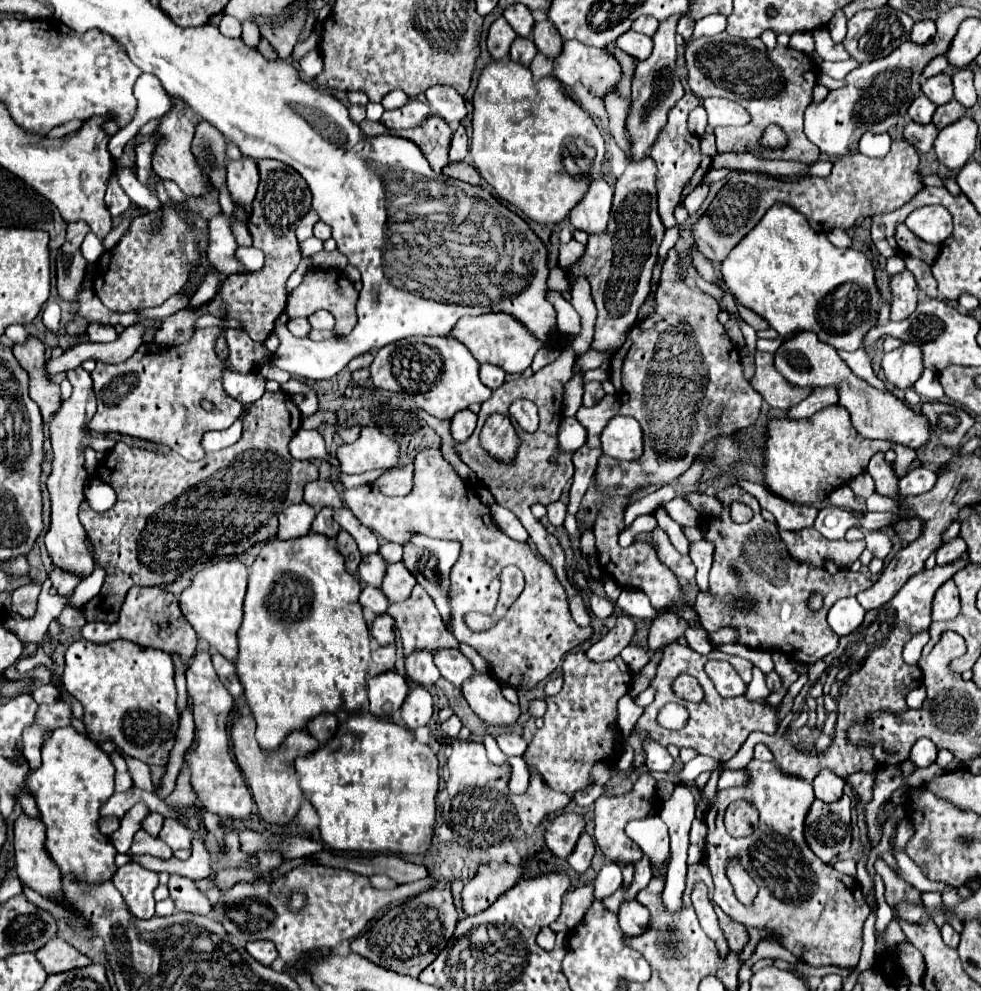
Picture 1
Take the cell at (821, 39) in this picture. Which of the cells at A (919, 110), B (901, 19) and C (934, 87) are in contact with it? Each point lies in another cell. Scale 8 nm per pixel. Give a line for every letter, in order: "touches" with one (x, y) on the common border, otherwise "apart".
A: apart
B: touches (846, 50)
C: apart

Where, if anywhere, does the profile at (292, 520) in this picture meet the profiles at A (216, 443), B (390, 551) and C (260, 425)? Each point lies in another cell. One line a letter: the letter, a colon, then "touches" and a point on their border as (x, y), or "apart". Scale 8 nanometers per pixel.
A: apart
B: apart
C: touches (280, 512)

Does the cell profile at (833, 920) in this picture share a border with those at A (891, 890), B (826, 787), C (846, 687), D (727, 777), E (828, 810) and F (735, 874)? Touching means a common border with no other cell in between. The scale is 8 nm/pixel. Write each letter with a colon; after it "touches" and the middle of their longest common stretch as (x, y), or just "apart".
A: apart
B: touches (813, 790)
C: touches (793, 775)
D: touches (739, 785)
E: touches (807, 841)
F: touches (733, 888)

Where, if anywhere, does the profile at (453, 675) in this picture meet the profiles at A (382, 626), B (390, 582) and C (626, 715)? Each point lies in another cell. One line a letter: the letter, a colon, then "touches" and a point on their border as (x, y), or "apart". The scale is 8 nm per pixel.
A: apart
B: apart
C: apart

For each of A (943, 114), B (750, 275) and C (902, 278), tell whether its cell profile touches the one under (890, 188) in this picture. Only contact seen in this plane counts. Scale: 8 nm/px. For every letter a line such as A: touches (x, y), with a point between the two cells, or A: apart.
A: apart
B: touches (765, 213)
C: apart

